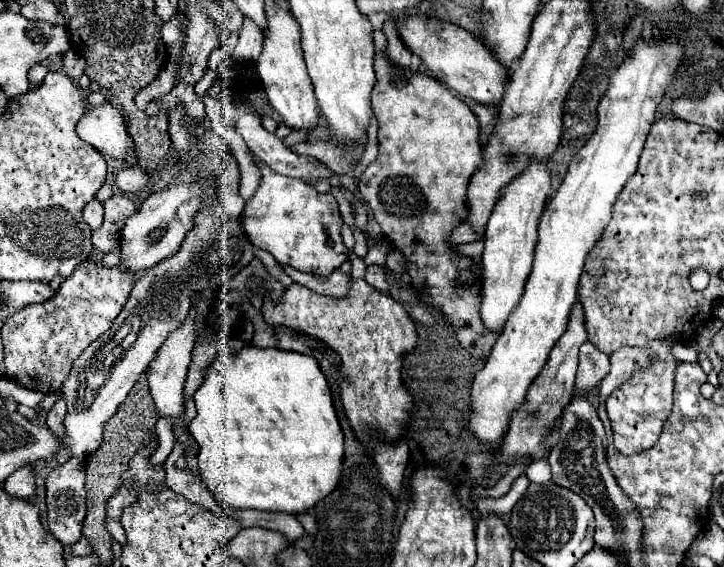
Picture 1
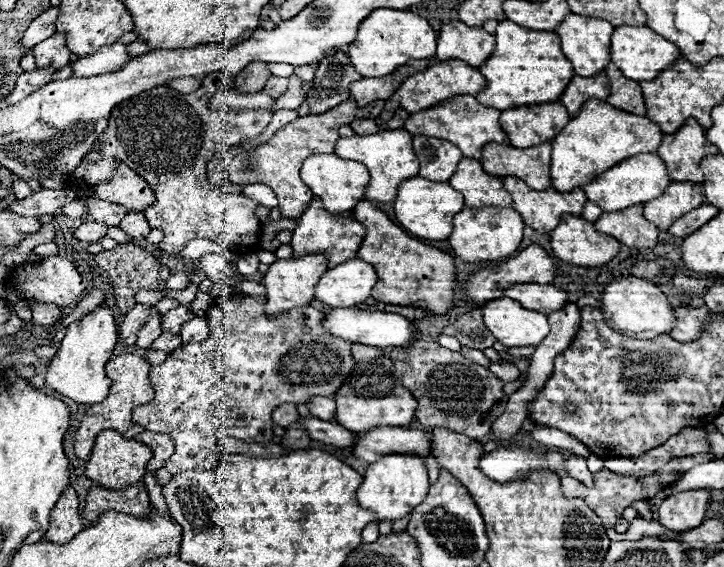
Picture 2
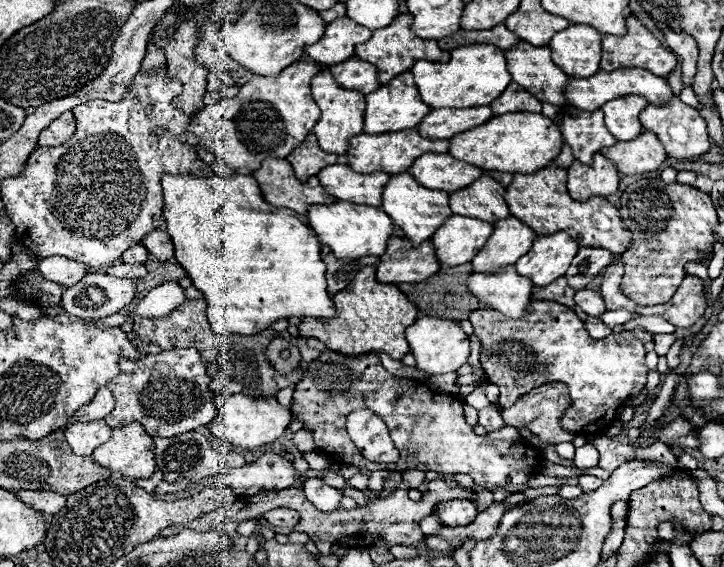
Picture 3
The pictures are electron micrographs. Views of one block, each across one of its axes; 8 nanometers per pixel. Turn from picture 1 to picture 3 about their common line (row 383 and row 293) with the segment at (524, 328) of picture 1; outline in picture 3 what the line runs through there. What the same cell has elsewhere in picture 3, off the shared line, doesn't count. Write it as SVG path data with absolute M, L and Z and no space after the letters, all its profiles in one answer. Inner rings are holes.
M504 266L500 272L472 274L468 278L468 288L492 310L508 318L522 318L528 314L534 284L526 276L516 276L516 268Z

